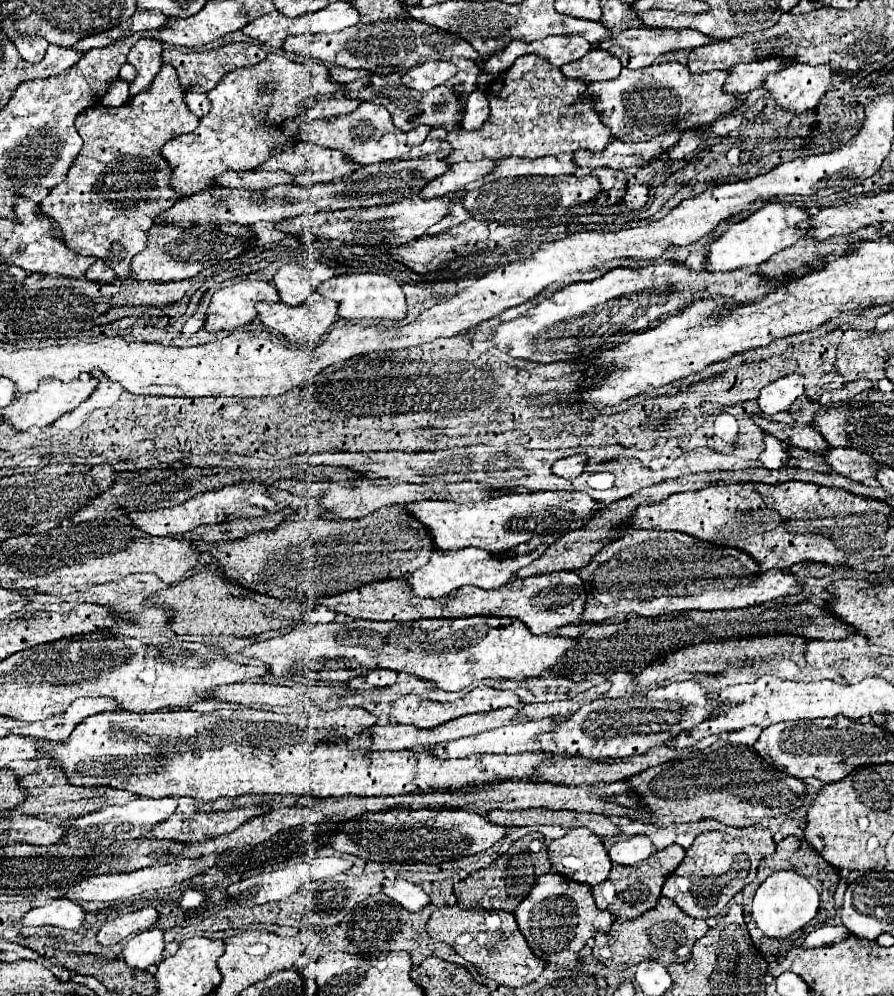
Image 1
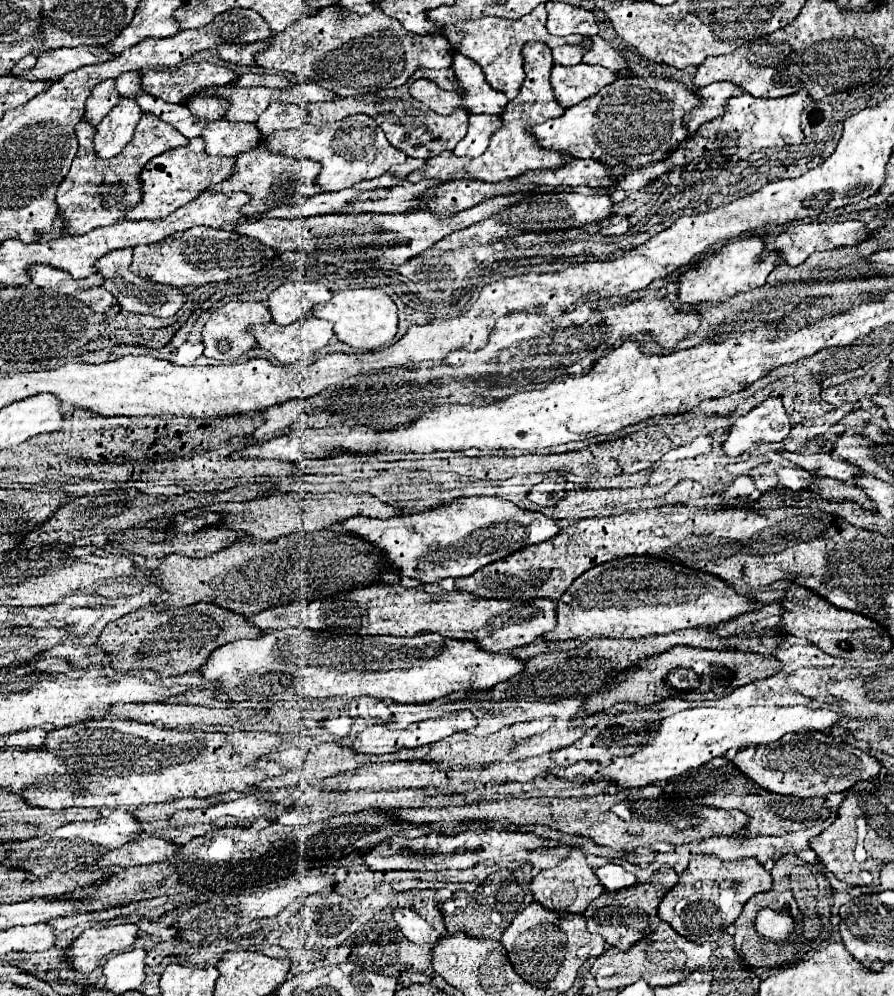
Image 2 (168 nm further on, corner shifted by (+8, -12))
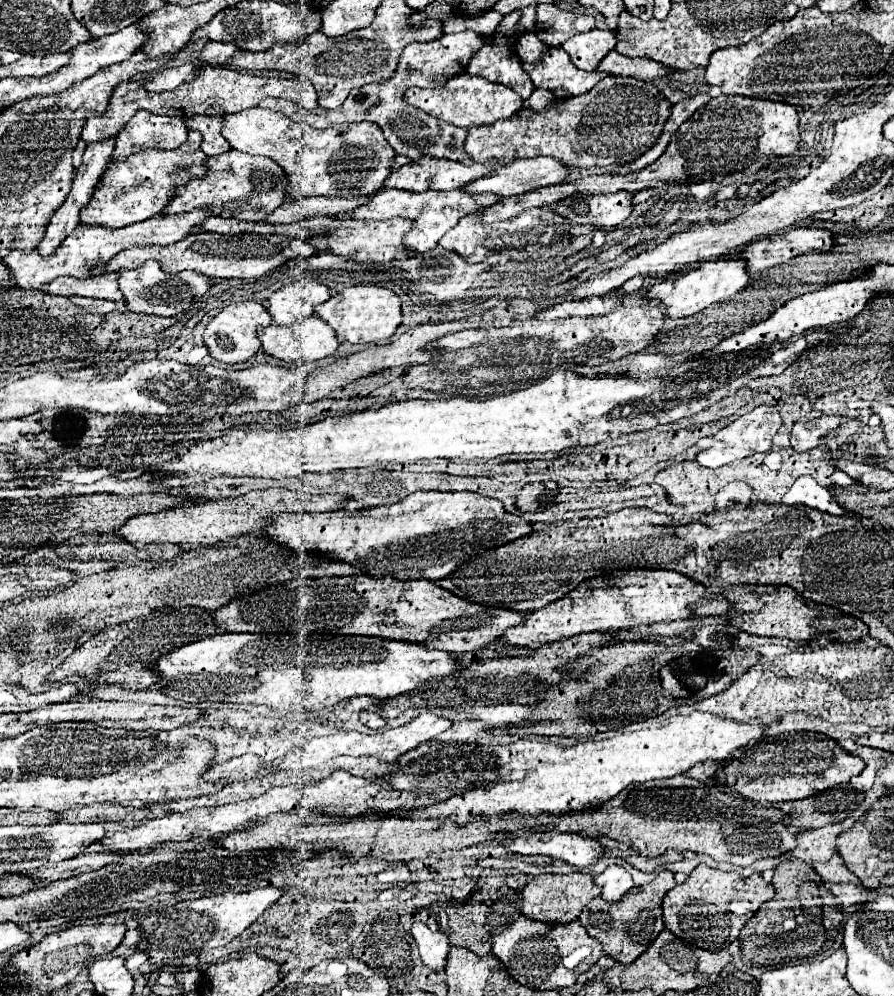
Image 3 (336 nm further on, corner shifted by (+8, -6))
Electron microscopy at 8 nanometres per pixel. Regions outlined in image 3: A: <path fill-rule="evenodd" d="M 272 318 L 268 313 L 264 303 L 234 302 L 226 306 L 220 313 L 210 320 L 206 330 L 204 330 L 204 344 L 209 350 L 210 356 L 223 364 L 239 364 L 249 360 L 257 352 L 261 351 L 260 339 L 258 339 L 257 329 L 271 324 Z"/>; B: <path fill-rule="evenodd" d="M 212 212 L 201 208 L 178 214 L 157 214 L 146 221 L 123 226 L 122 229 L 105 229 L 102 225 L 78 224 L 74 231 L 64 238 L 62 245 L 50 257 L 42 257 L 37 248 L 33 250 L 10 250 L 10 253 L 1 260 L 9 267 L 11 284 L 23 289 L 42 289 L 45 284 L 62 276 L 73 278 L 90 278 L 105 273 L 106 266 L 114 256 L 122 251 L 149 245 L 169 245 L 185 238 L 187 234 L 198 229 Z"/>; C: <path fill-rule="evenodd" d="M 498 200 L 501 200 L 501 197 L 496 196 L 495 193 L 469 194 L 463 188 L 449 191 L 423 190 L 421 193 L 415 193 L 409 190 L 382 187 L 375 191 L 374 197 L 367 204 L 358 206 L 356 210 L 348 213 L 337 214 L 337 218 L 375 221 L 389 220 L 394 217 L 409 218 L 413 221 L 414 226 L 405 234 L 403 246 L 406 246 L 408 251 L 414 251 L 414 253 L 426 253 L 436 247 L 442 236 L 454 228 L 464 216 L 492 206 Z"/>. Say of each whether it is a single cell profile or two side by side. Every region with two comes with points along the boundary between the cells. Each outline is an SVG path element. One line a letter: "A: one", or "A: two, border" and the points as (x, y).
A: one
B: one
C: one

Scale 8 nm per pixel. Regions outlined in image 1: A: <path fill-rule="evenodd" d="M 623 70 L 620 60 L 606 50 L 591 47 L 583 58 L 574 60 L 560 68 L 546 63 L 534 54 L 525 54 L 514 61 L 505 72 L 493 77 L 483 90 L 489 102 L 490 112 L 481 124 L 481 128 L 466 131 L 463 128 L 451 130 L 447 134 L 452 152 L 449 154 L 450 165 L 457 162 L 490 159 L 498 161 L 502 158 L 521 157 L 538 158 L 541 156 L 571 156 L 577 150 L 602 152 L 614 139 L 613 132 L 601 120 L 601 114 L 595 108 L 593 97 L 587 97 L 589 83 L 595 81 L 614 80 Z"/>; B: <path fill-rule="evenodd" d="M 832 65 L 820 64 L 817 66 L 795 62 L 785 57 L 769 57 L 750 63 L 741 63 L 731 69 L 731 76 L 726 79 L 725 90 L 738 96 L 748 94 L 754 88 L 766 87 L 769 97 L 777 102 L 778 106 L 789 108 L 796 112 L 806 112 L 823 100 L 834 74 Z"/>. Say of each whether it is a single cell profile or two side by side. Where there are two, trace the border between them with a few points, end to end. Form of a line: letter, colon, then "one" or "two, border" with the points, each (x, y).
A: two, border (560, 68), (561, 72), (567, 77), (584, 79), (588, 83)
B: two, border (792, 63), (779, 71), (770, 73), (763, 80), (763, 85)

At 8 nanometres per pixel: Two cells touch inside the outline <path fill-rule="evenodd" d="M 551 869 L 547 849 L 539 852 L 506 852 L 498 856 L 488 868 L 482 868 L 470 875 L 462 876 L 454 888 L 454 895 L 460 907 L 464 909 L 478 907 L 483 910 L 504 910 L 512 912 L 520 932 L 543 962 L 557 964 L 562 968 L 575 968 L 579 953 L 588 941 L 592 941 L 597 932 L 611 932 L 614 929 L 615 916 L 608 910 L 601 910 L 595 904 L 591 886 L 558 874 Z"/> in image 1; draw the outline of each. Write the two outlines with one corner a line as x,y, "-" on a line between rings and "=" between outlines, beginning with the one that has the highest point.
547,849
539,852
506,852
498,856
488,868
482,868
470,875
462,876
454,888
454,895
464,909
478,907
483,910
516,911
520,902
530,894
539,877
551,869
=
548,872
539,877
534,889
512,913
534,954
543,962
568,969
576,967
583,946
592,941
597,932
606,933
614,929
616,919
610,911
596,906
591,886
558,872

